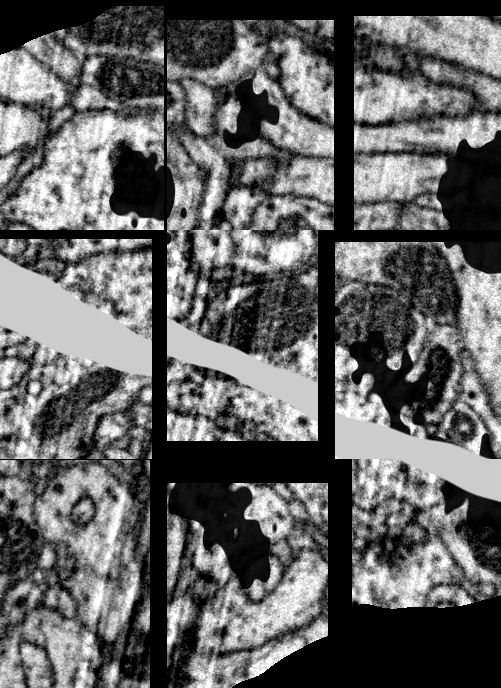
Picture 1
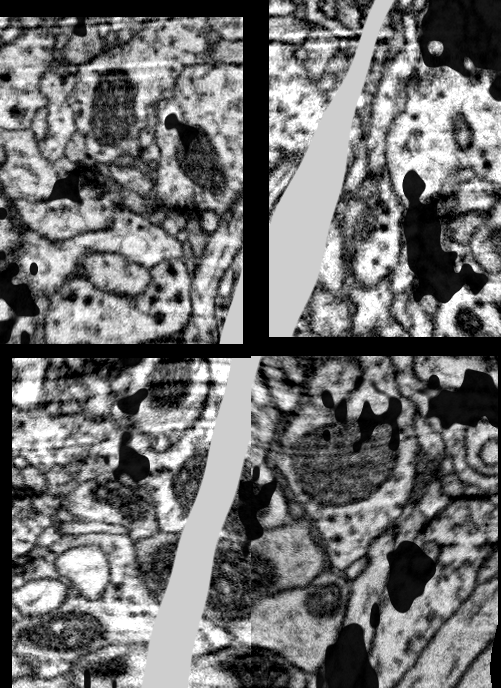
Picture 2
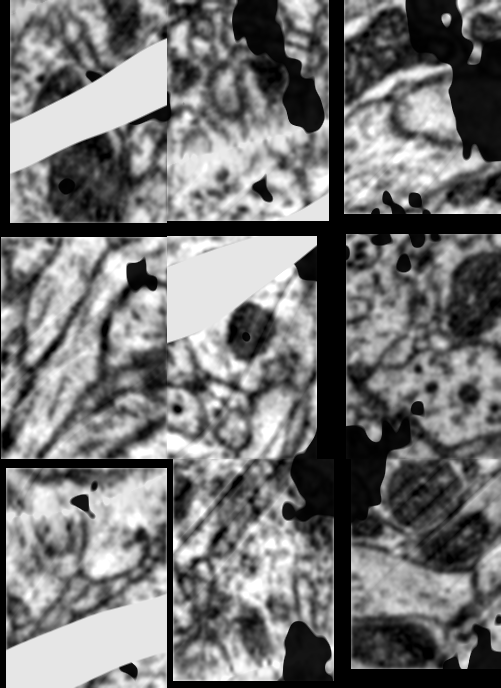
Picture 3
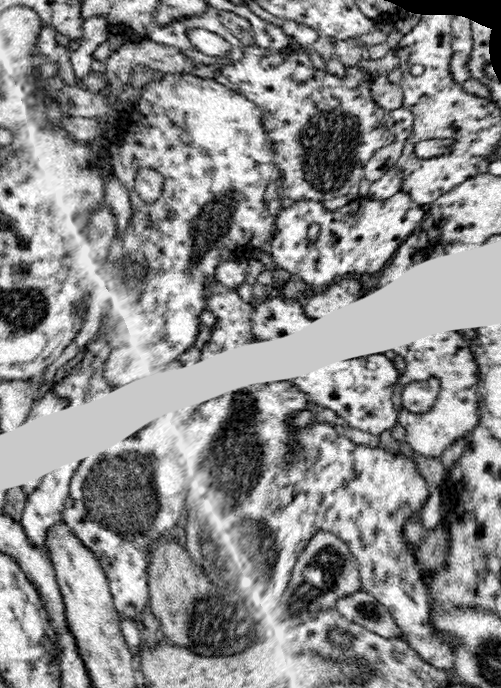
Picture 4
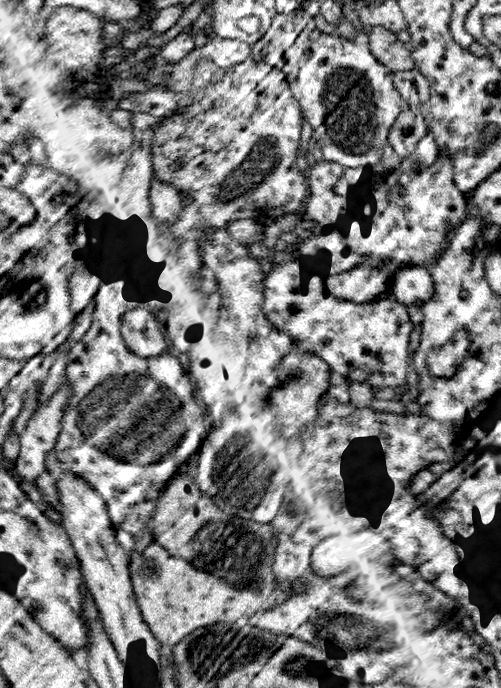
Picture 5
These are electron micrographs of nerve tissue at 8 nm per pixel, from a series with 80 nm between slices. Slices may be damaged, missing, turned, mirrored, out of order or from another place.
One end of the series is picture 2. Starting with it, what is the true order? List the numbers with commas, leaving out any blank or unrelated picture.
2, 5, 4, 1, 3

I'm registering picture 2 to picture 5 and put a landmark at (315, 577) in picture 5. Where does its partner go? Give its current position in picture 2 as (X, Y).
(95, 584)

